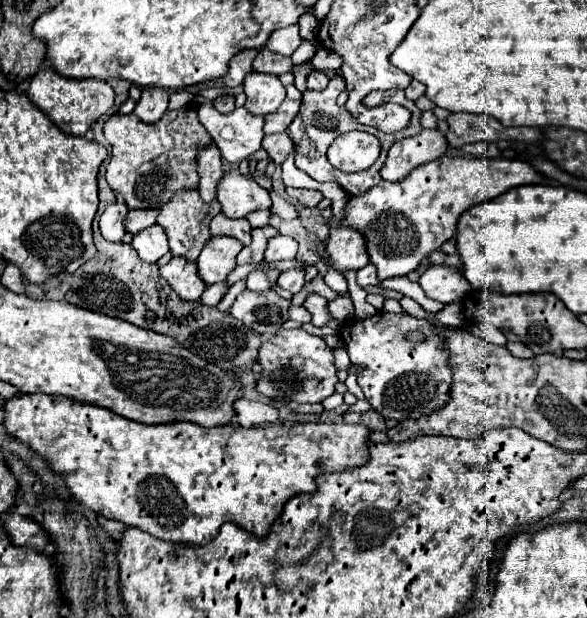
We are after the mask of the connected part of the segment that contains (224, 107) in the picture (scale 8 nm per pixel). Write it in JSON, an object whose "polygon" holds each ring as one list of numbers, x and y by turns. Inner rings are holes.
{"polygon":[[223,95,218,97,213,105,218,112,228,114,235,109,235,98,231,95]]}

